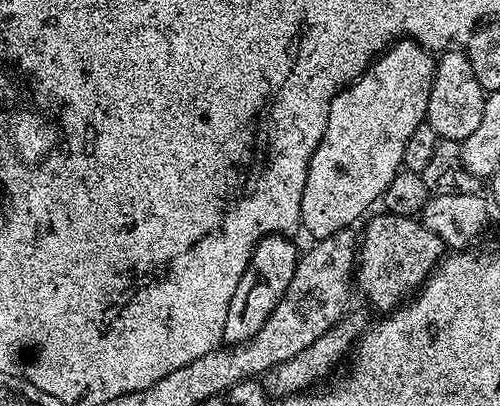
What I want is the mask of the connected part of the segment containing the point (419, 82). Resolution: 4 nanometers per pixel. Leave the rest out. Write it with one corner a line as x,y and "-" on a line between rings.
414,39
391,44
361,77
344,86
346,95
357,95
357,109
373,109
377,141
413,141
415,130
424,126
429,109
429,93
437,59

